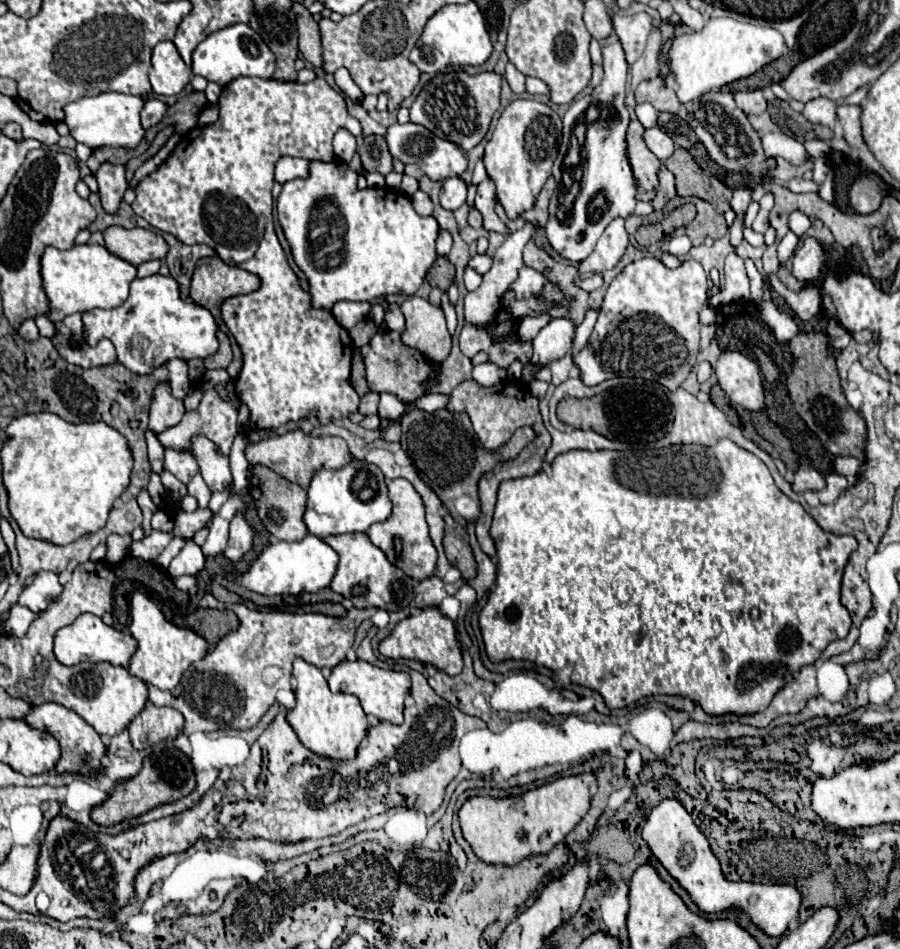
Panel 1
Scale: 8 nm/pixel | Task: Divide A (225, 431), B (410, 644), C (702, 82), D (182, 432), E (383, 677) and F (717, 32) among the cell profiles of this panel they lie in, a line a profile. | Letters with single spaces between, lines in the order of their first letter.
A D
B
C F
E

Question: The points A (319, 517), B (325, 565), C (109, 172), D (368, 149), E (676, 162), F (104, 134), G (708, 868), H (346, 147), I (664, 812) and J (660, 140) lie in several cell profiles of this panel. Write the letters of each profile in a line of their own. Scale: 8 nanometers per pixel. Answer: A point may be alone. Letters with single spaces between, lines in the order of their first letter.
A
B
C
D
E
F
G I
H
J

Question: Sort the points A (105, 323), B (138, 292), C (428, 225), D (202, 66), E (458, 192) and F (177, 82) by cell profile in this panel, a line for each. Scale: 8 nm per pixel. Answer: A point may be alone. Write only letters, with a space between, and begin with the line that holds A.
A B
C
D
E
F

